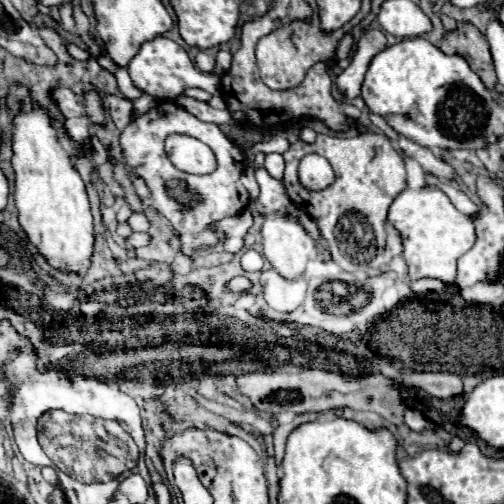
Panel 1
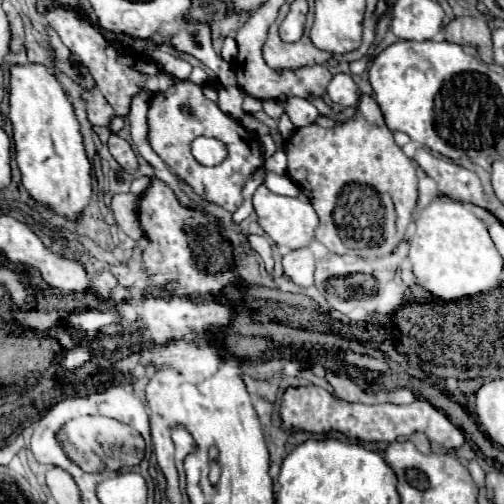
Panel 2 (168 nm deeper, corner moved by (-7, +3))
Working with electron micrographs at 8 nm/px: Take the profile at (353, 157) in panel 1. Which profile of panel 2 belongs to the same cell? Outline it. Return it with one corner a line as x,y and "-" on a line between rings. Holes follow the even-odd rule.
361,97
359,109
353,121
347,121
339,127
325,129
317,123
301,127
293,133
285,147
287,153
287,175
301,189
307,189
311,195
311,205
319,215
317,241
321,241
331,253
337,255
355,255
367,249
375,249
385,243
385,229
393,217
395,225
395,205
417,205
417,175
413,161
397,147
393,133
385,125
385,117
379,105
371,97

